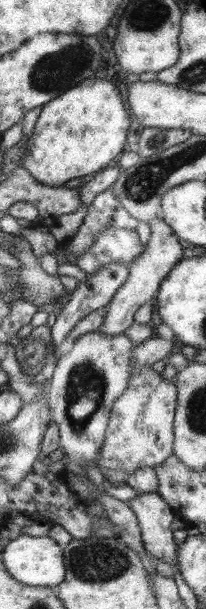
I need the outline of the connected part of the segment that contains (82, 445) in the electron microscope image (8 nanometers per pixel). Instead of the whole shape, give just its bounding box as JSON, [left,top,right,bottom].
[47,330,135,466]

